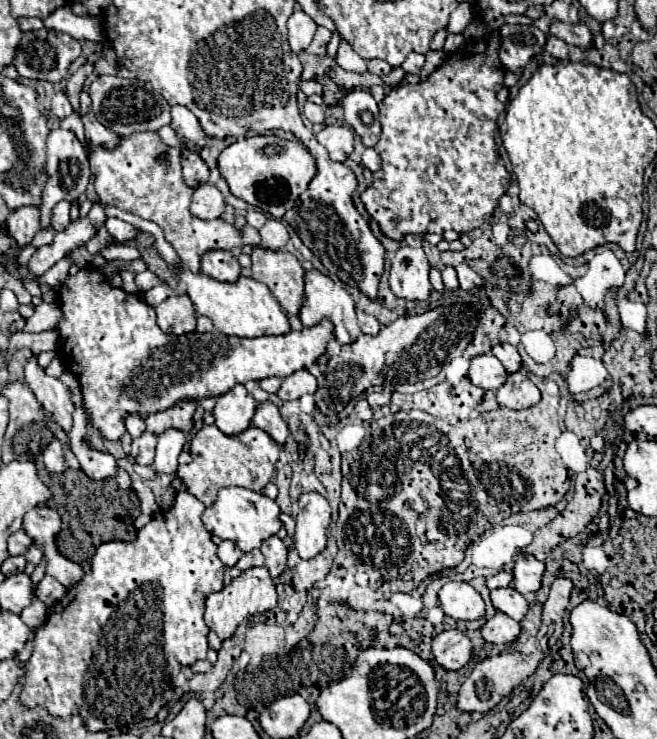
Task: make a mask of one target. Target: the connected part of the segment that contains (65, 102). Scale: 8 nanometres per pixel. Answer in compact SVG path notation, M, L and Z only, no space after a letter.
M56 92L56 96L52 98L52 114L56 114L58 118L68 118L72 114L72 106L70 100L64 92Z

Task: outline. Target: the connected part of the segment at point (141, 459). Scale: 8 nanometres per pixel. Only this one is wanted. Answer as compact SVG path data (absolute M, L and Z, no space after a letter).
M144 432L140 438L132 440L132 452L136 464L152 464L154 460L154 448L156 448L156 436L150 432Z

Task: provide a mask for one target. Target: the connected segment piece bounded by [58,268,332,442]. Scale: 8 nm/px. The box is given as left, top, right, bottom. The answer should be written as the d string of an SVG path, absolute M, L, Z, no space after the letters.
M80 268L76 276L64 280L60 288L60 310L62 320L58 324L58 332L62 344L58 346L58 356L64 366L78 378L82 376L82 396L88 420L94 428L98 428L100 436L114 442L126 434L124 418L128 414L136 414L146 418L150 412L168 410L178 400L202 400L216 398L226 394L234 384L246 384L248 380L264 380L270 376L286 378L296 370L308 368L316 362L320 354L324 354L328 342L332 340L330 322L322 320L318 326L304 328L302 332L290 332L282 336L260 336L260 338L238 338L226 336L220 332L190 332L190 334L166 334L156 324L154 308L138 294L130 294L122 288L110 286L100 270L96 268Z

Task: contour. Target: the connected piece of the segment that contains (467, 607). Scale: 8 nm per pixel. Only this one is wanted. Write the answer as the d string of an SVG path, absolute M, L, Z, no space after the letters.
M466 582L444 584L438 598L444 614L454 620L478 620L486 612L482 596Z

